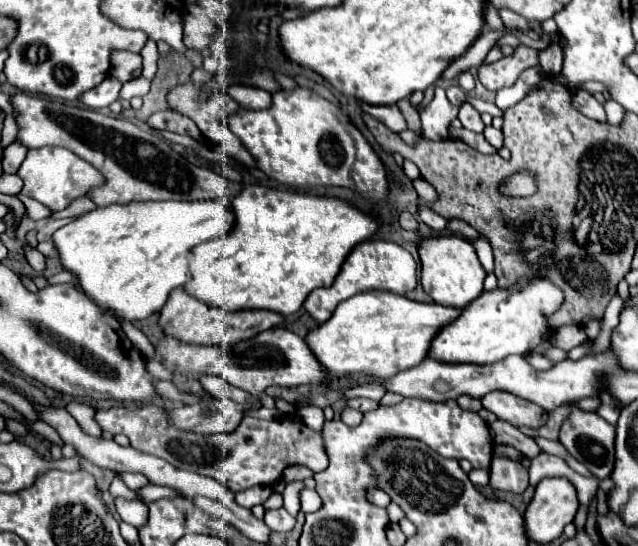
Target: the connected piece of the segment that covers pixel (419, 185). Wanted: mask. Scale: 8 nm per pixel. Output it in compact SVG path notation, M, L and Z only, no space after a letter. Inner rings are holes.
M418 177L418 179L414 179L412 181L412 185L414 185L414 189L416 189L416 193L424 199L424 201L428 201L428 203L432 203L434 199L438 199L438 193L436 193L436 189L428 183L428 181L424 181L422 177Z

